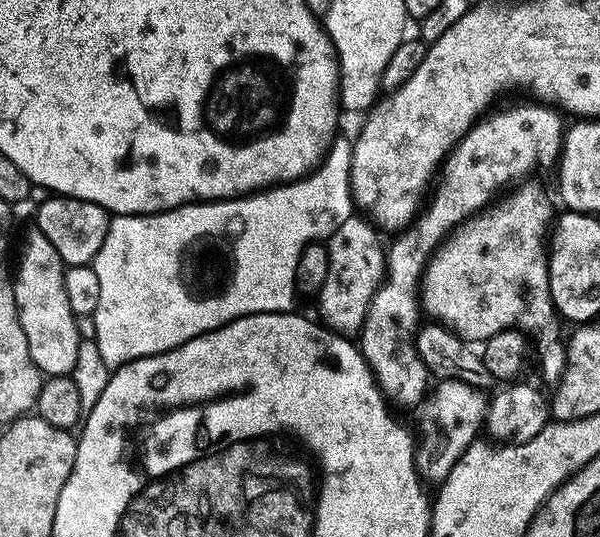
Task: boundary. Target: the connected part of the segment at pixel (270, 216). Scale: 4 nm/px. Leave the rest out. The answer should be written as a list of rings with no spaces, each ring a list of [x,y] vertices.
[[[336,137],[327,151],[322,162],[310,174],[295,179],[294,182],[276,184],[270,188],[264,188],[254,194],[244,194],[242,198],[225,198],[213,202],[192,202],[189,206],[178,206],[172,210],[166,210],[160,214],[120,214],[112,217],[109,224],[109,232],[105,236],[105,244],[101,244],[101,252],[97,252],[93,263],[95,270],[95,282],[99,285],[99,303],[95,306],[95,333],[94,342],[100,349],[101,357],[110,368],[124,366],[126,362],[132,362],[135,358],[148,358],[154,354],[164,354],[166,350],[172,350],[178,346],[184,346],[189,340],[193,340],[202,334],[208,334],[210,330],[221,328],[241,316],[250,314],[281,314],[296,309],[295,273],[299,263],[299,255],[313,241],[327,240],[331,234],[337,232],[341,226],[353,214],[353,199],[351,197],[351,148],[353,142],[349,137]]]

